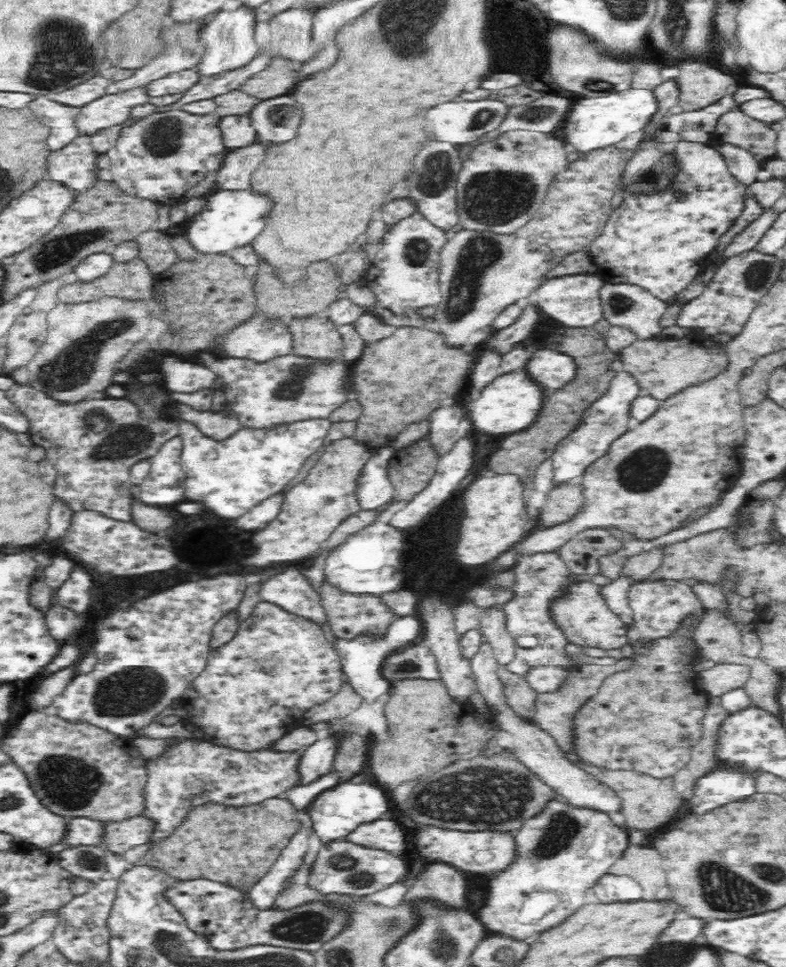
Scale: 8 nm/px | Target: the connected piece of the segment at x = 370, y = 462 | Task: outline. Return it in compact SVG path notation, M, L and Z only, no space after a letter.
M392 446L380 449L366 461L355 480L355 499L362 510L374 510L395 497L395 488L389 479L389 462L393 457Z

